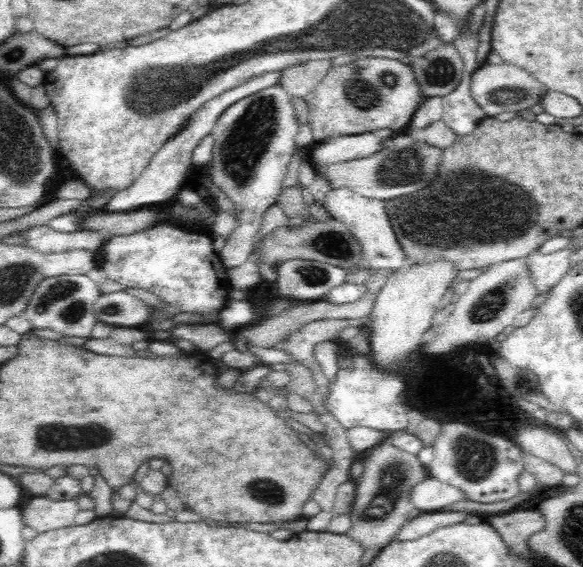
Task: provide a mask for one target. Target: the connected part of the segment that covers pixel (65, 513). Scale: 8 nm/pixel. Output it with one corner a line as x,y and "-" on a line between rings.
46,495
28,496
21,505
18,505
22,522
38,533
72,526
75,524
74,517
80,510
75,501
78,497
55,501

